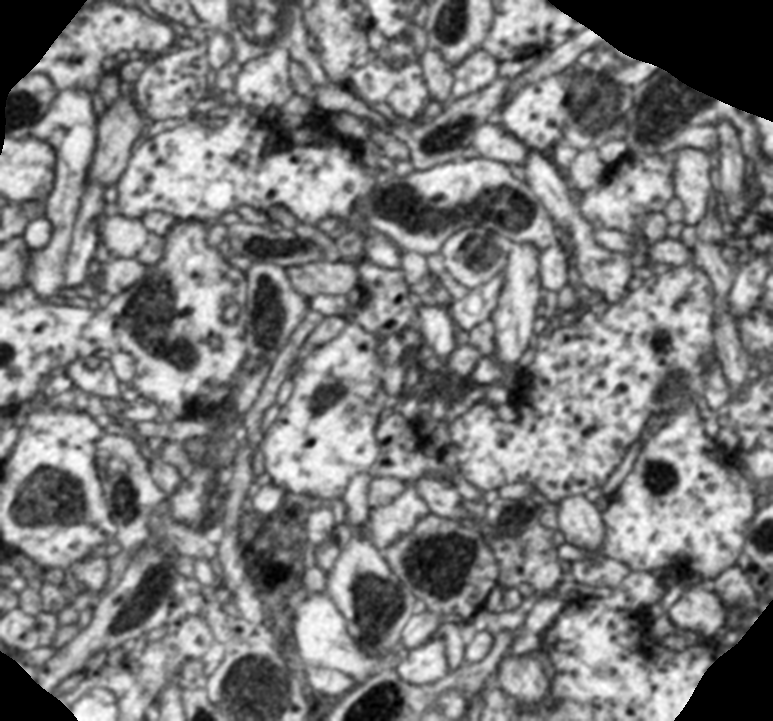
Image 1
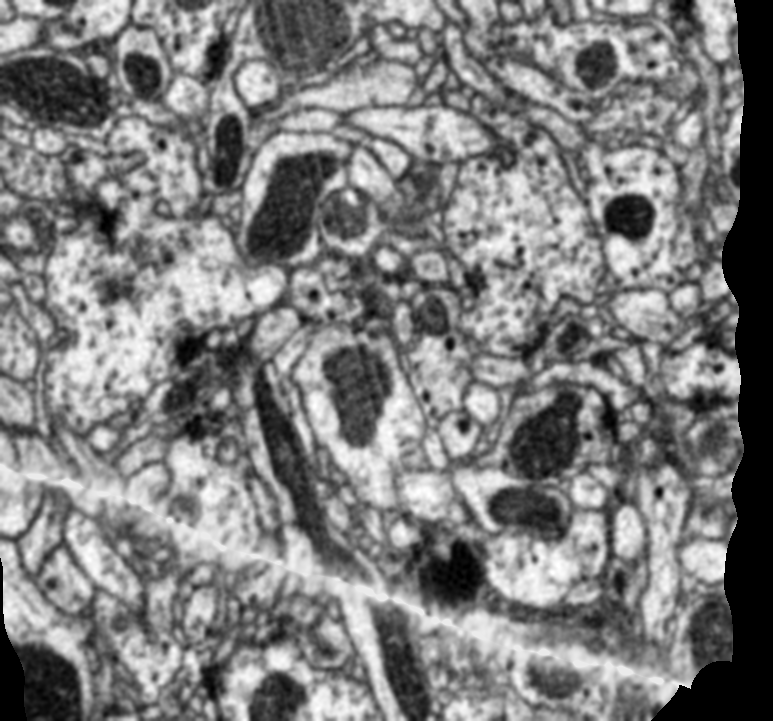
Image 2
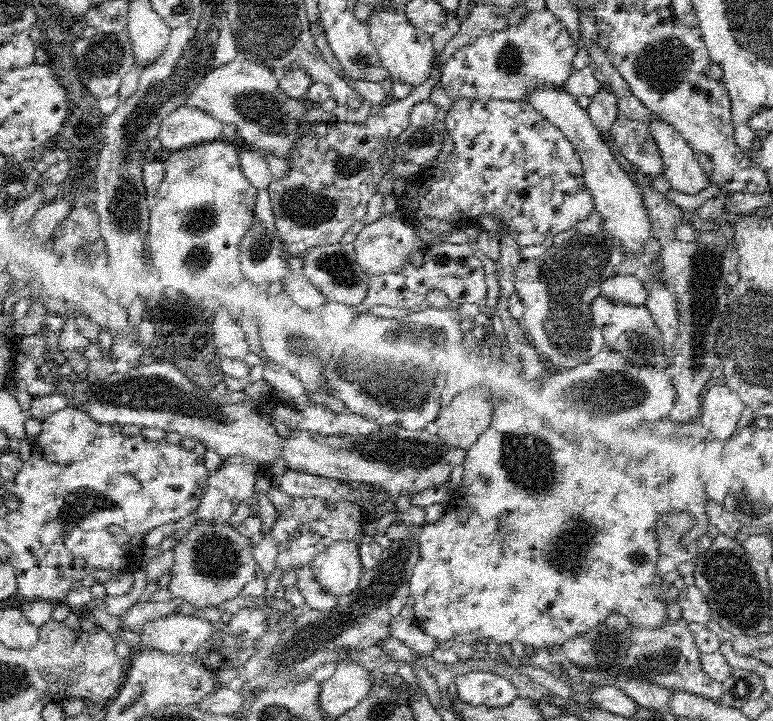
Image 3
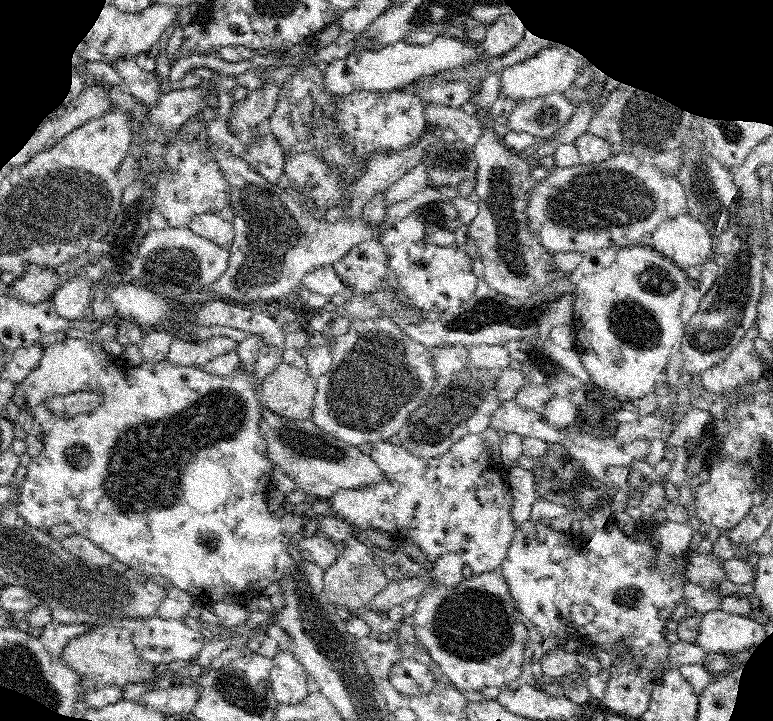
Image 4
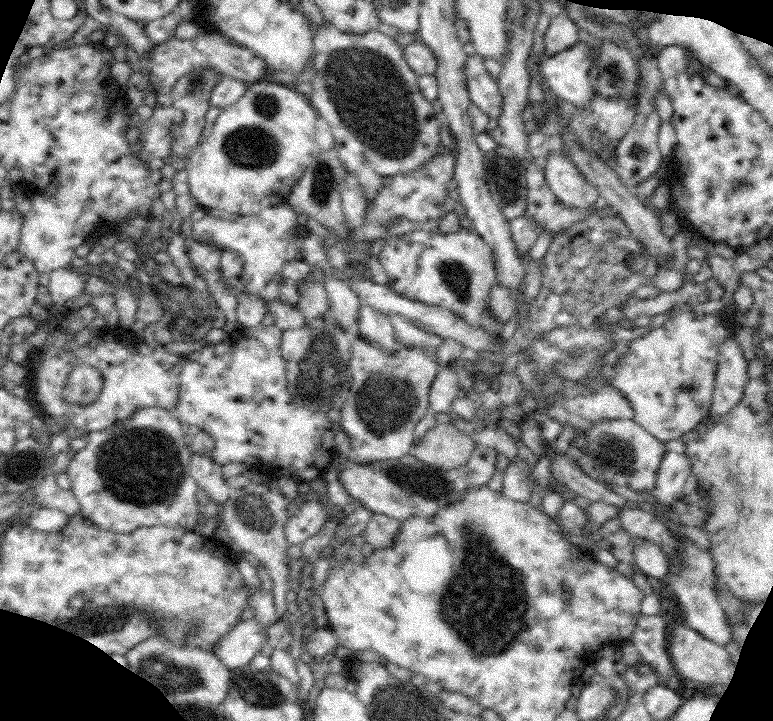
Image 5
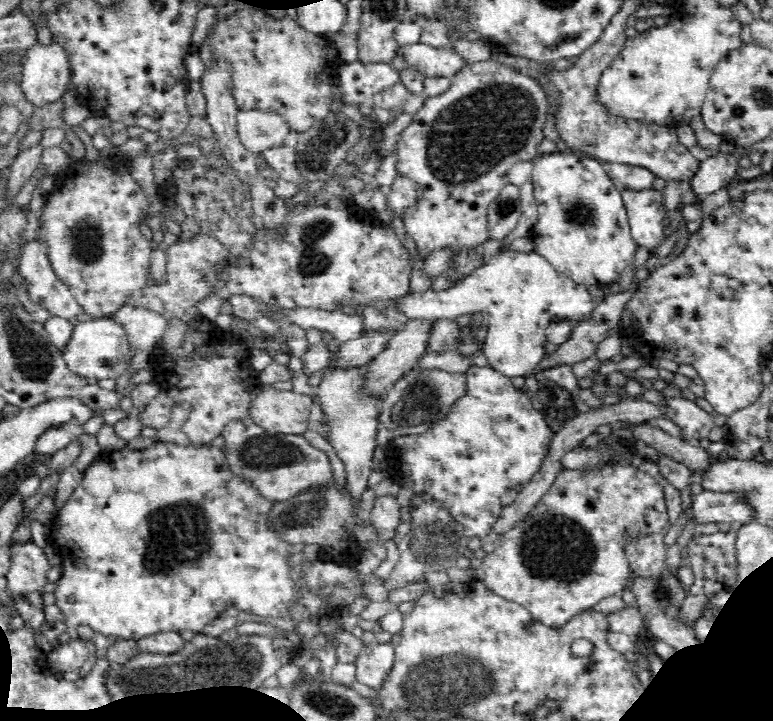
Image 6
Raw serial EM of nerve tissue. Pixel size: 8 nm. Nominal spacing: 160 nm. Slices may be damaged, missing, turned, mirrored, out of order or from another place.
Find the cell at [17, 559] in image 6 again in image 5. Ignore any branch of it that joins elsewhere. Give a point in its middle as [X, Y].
[592, 699]

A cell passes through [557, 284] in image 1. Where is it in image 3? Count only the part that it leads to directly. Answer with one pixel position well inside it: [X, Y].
[626, 288]

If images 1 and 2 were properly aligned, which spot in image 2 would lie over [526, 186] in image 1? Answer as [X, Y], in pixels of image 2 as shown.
[320, 135]

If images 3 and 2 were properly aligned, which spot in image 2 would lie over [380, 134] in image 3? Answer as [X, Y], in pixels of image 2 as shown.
[586, 358]

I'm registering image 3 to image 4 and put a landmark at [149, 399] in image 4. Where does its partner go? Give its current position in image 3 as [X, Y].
[599, 476]

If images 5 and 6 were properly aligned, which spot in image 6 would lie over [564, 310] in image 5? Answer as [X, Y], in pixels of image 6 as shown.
[229, 239]

